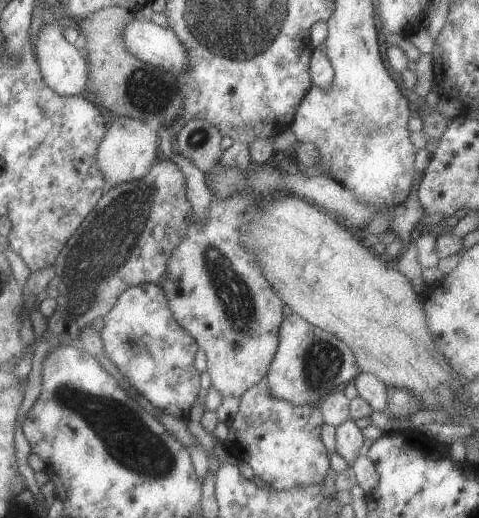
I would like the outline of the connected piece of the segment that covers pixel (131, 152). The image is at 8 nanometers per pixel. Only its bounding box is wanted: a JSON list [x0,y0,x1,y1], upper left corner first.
[99,116,160,187]

